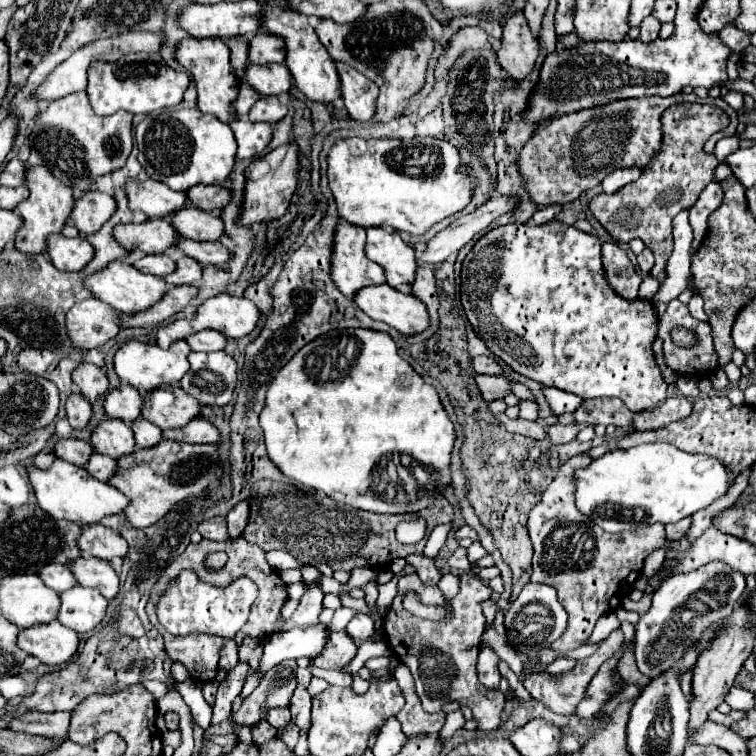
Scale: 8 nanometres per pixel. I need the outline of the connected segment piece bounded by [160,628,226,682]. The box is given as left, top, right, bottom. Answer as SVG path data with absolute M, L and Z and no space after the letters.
M162 628L160 634L164 636L164 646L168 656L174 662L184 664L192 680L196 682L214 680L222 644L226 644L224 638L216 638L210 634L196 634L196 632L188 636L172 636L166 634L166 630Z

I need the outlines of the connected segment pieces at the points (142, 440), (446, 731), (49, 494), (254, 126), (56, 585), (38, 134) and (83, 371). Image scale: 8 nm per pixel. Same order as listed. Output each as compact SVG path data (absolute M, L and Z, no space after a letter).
M146 418L134 420L132 430L134 430L138 448L152 448L152 446L158 446L158 442L162 440L162 430L158 426L154 426L152 422L148 422Z
M450 712L444 728L438 732L438 738L444 742L444 740L448 740L456 730L460 730L462 726L464 726L464 716L462 716L462 712Z
M56 460L52 464L52 468L48 468L48 470L30 468L28 476L30 476L30 484L34 488L40 508L46 510L56 520L70 520L80 526L100 524L102 518L106 518L106 516L124 514L124 510L128 506L126 496L116 486L90 478L90 474L86 474L84 468L78 468L70 462Z
M232 122L234 138L238 142L238 158L254 160L268 148L272 140L272 126L260 122Z
M52 562L52 564L46 564L42 570L40 570L40 578L42 582L52 588L54 592L62 594L70 588L76 586L74 582L74 574L70 574L70 568L64 566L64 564L58 564L58 562Z
M76 92L44 106L36 126L30 132L28 144L28 166L46 166L54 178L66 182L66 186L88 192L88 186L94 184L96 178L126 164L132 150L132 114L120 110L112 116L98 116L88 102L88 94Z
M80 364L78 370L74 370L72 380L90 404L94 404L100 396L108 392L108 376L102 368L94 364Z

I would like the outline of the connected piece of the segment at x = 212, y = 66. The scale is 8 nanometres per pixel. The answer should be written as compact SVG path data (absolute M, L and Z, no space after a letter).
M186 38L176 48L176 60L188 68L196 80L198 110L230 124L234 120L234 98L238 96L240 82L230 66L230 52L226 50L226 44L218 38Z

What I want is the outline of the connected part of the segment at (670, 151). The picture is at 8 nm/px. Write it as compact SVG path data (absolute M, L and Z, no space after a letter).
M710 104L670 106L662 114L662 152L648 168L642 170L638 182L624 186L614 194L600 194L590 200L592 216L616 242L640 238L646 246L652 248L656 264L650 270L650 276L658 278L660 282L666 280L666 262L672 254L672 218L698 200L700 192L714 178L714 168L718 166L718 160L714 156L708 156L702 146L714 132L726 128L728 122L730 118L726 112Z

